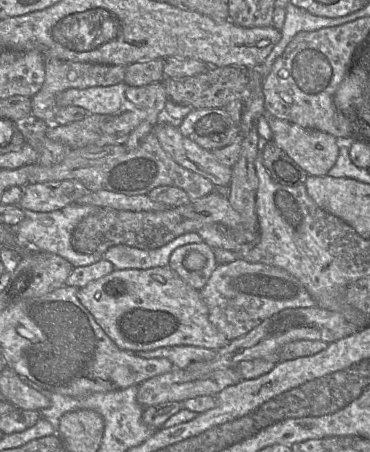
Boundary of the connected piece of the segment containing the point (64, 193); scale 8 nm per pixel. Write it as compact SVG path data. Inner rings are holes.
M78 180L26 184L18 206L35 212L50 212L73 204L87 193Z

